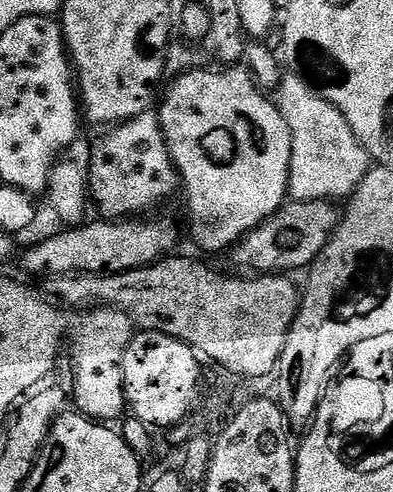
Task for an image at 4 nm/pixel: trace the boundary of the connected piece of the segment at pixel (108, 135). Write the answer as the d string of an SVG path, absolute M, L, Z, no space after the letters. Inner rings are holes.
M153 111L141 112L136 118L124 120L121 124L107 127L106 132L94 144L88 163L88 192L92 204L103 212L106 218L138 218L150 214L157 204L162 204L174 191L179 191L180 179L171 159L170 147L162 136L161 123Z

